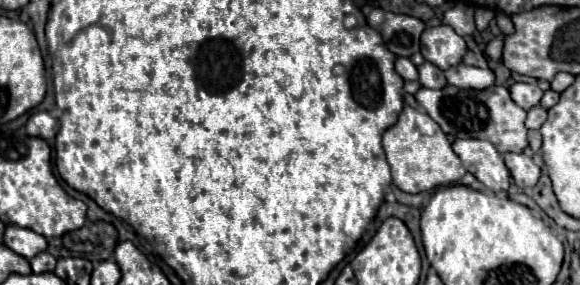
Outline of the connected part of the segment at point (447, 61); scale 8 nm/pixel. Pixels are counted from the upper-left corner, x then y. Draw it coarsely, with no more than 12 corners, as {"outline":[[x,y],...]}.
{"outline":[[448,25],[422,33],[420,53],[440,69],[458,65],[466,43]]}

